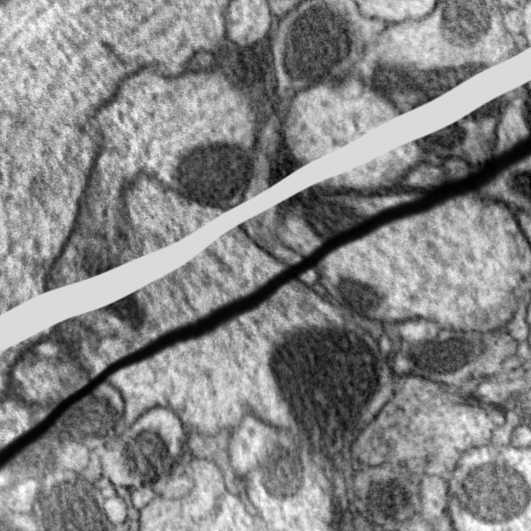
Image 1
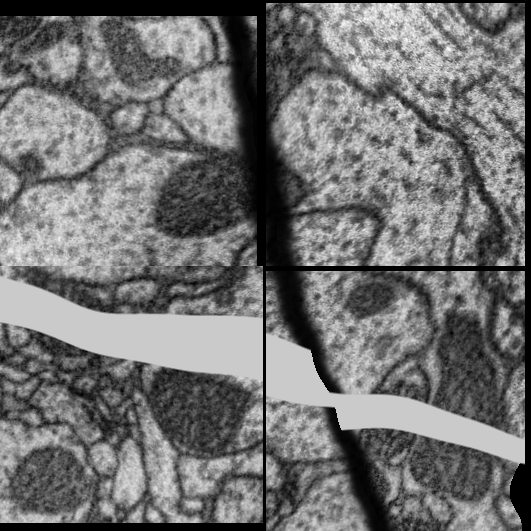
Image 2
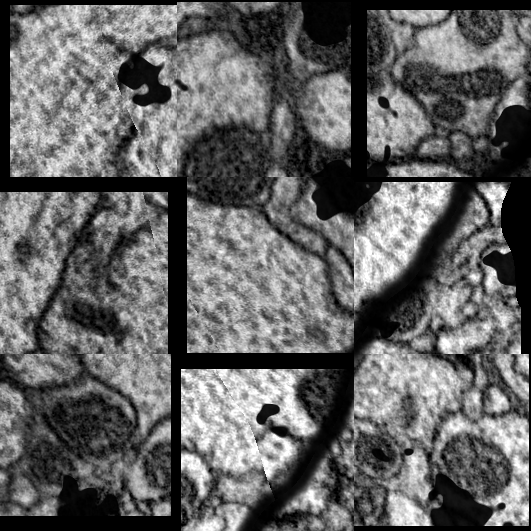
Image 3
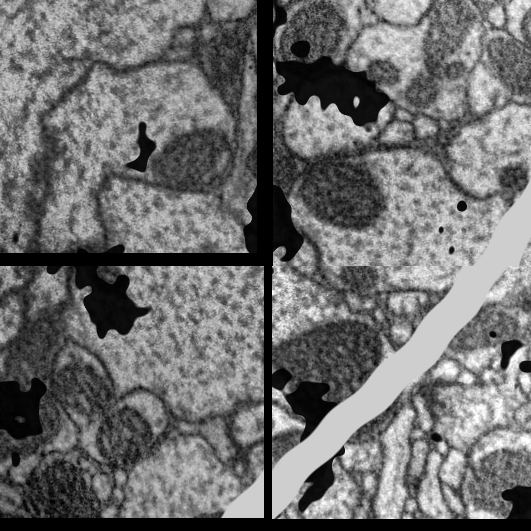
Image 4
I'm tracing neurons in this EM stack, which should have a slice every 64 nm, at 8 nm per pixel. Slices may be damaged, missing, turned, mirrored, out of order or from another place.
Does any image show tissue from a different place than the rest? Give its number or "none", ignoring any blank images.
none

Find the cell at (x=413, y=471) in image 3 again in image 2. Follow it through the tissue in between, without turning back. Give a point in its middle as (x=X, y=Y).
(x=101, y=455)

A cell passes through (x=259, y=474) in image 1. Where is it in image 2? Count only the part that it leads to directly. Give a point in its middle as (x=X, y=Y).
(x=240, y=508)

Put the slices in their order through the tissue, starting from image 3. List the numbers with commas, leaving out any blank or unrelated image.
3, 1, 4, 2

